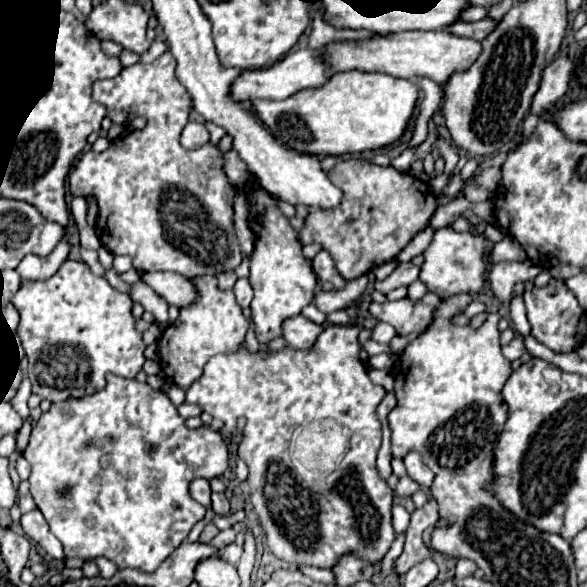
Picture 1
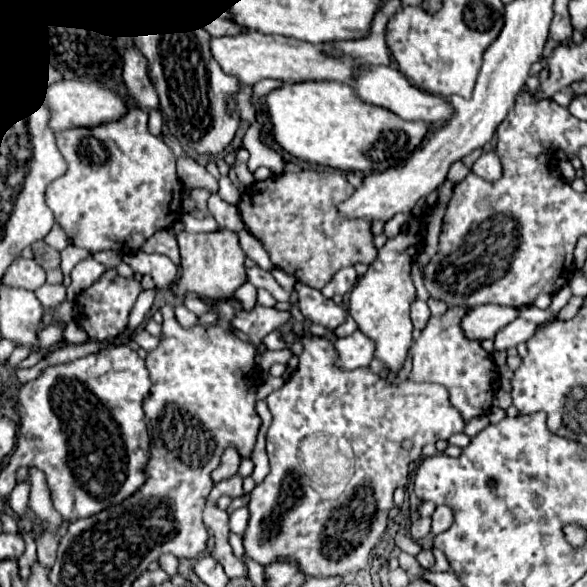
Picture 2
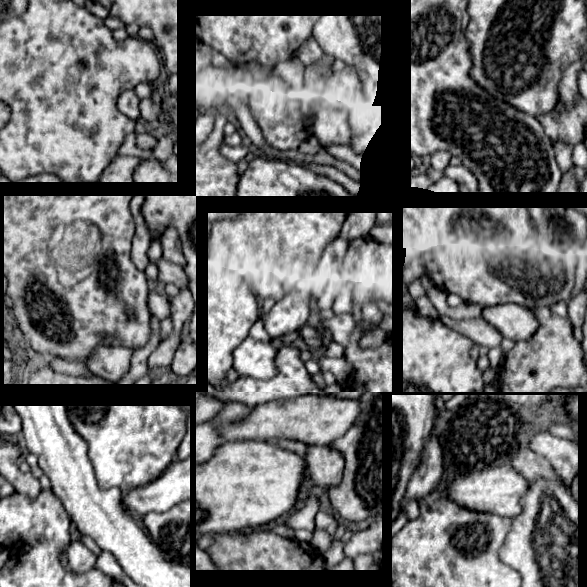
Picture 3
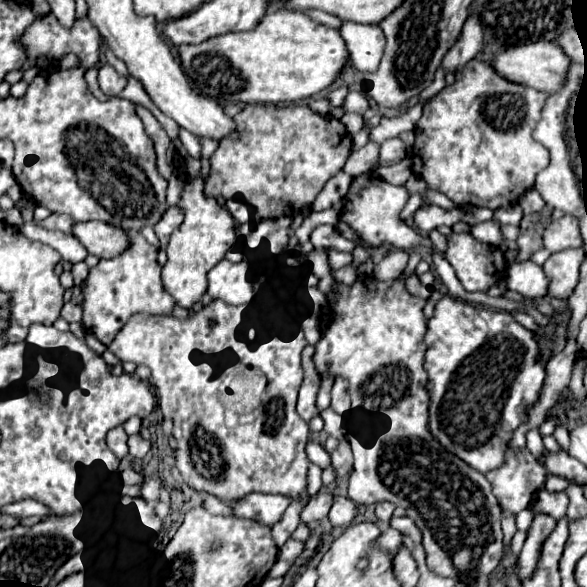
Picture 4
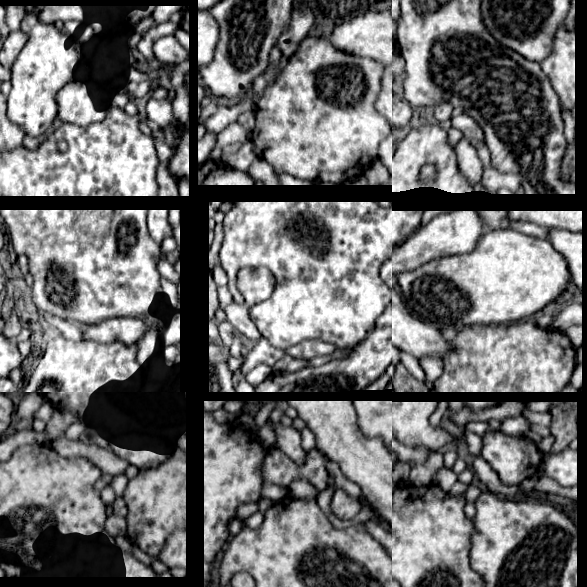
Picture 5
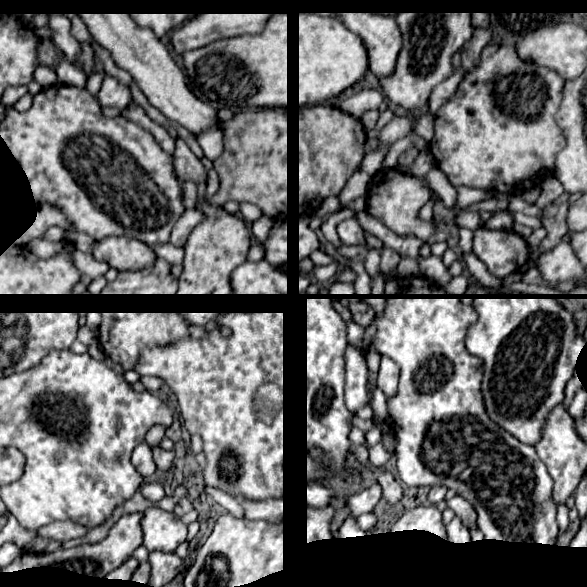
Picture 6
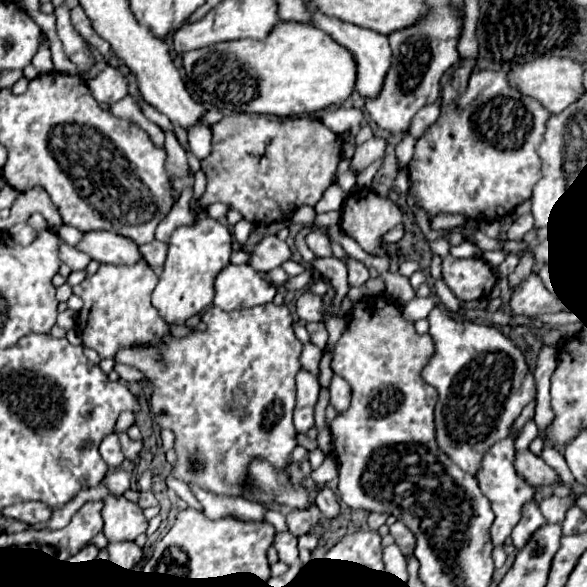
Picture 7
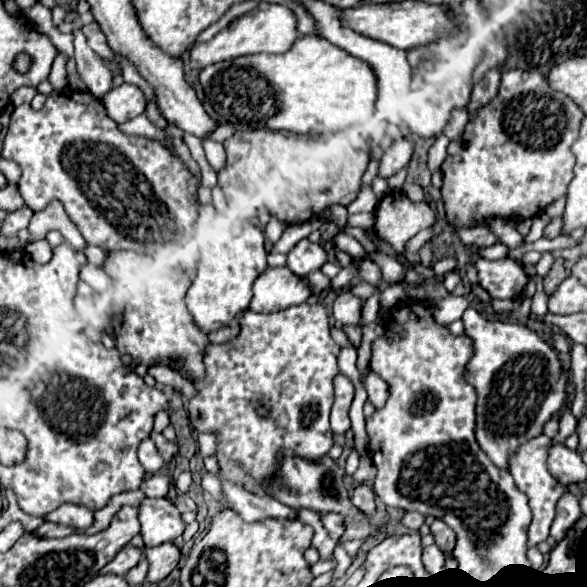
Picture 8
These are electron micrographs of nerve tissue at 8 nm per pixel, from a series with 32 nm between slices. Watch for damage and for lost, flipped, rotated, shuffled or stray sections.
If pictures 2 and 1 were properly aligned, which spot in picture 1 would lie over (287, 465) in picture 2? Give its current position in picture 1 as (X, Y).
(358, 456)

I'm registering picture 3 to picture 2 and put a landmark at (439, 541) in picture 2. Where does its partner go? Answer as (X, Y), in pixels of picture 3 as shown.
(131, 125)

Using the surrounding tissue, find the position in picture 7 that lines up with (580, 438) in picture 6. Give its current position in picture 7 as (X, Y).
(524, 477)

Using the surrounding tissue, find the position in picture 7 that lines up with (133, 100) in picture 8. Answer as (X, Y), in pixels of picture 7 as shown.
(118, 83)

